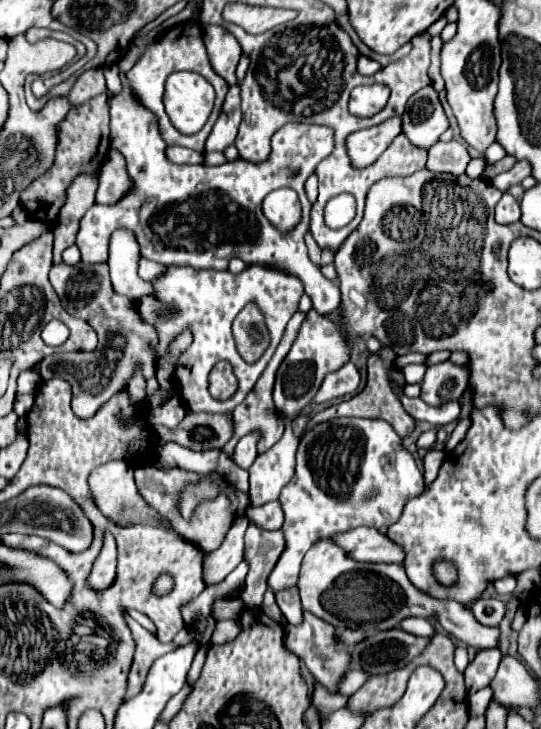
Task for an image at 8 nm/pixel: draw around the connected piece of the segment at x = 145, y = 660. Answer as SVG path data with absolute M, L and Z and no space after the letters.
M124 613L124 617L132 632L132 638L136 642L136 652L134 652L134 662L130 668L128 684L136 684L140 682L140 672L150 668L158 656L174 650L174 644L159 643L153 634L135 622L127 613Z

